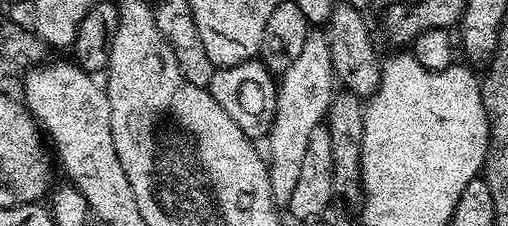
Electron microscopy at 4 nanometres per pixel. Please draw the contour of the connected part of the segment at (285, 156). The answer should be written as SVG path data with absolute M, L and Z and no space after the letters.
M309 32L298 59L279 78L276 90L276 117L266 134L268 142L268 174L270 195L278 207L286 207L294 195L298 174L302 171L302 159L306 159L306 143L310 143L310 131L318 127L328 116L334 96L334 74L331 65L328 38L323 32Z

